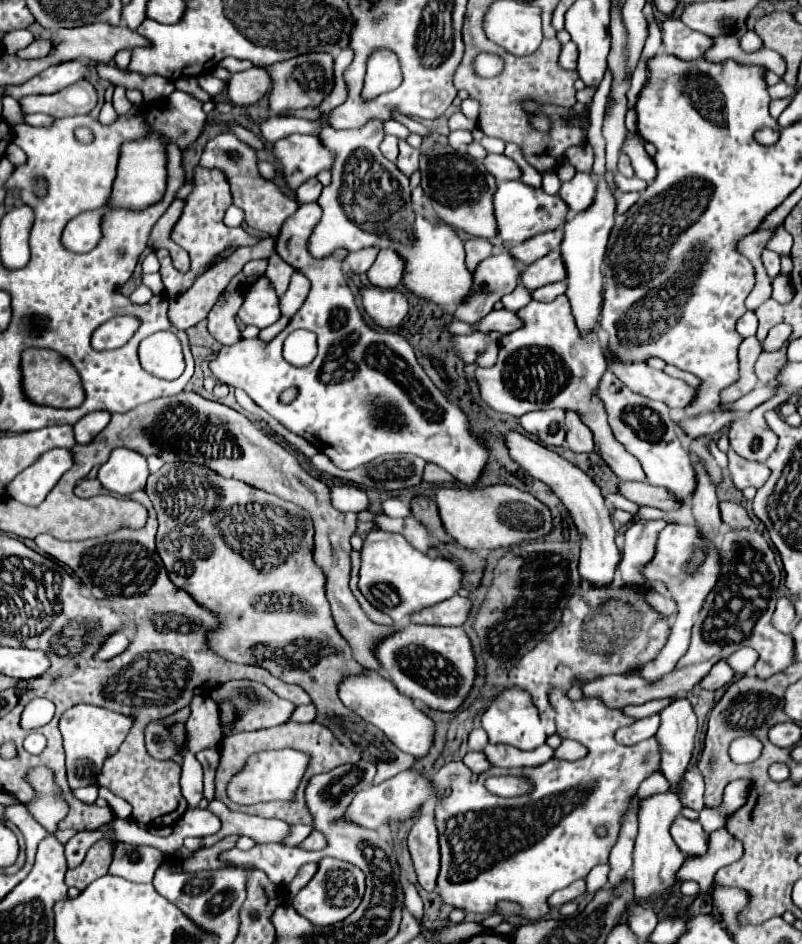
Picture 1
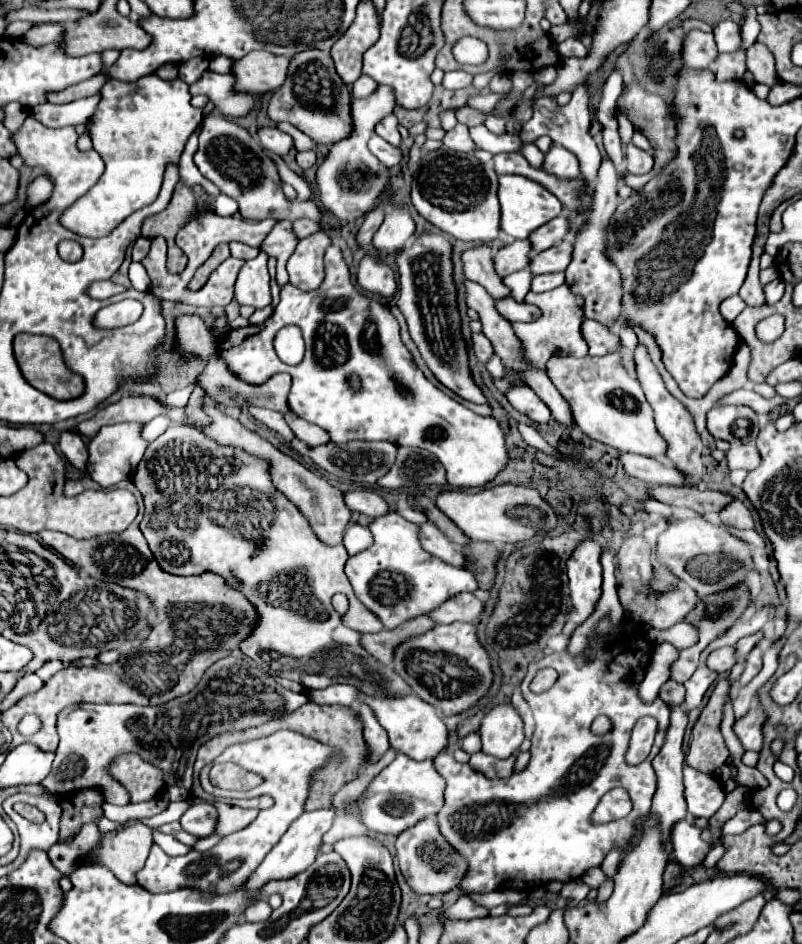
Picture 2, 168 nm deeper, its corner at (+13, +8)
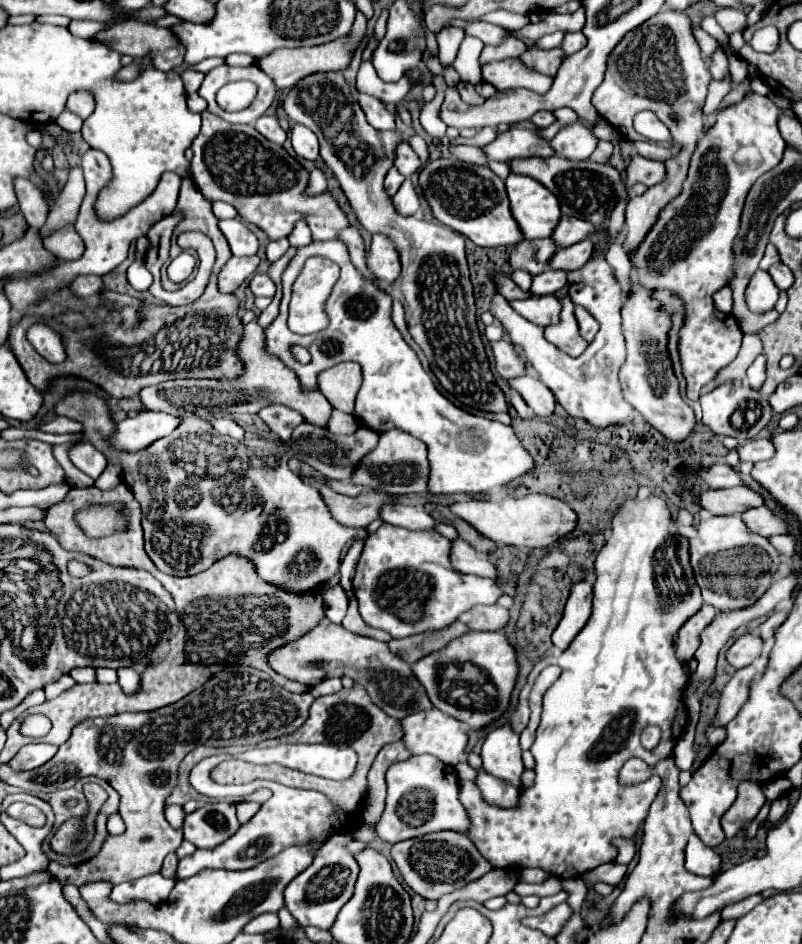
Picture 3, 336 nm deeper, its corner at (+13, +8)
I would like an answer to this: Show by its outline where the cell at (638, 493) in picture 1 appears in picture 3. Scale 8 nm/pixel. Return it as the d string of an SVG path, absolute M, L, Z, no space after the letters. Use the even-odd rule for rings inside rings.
M735 486L727 490L705 490L699 494L697 504L711 514L739 514L753 506L761 506L763 498L747 486Z

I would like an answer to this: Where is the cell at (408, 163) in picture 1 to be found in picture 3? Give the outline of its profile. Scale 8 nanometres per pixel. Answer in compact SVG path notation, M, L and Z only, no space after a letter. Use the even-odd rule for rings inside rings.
M361 94L359 104L367 116L367 122L375 130L395 130L395 114L383 102L379 102L377 98L369 98L369 96Z

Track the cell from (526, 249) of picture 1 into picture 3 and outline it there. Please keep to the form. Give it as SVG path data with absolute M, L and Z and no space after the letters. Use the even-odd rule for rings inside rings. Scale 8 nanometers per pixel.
M561 216L559 224L555 226L551 240L555 242L555 246L565 248L571 244L577 244L581 240L585 240L595 228L589 222L583 222L579 218L569 218L569 216Z

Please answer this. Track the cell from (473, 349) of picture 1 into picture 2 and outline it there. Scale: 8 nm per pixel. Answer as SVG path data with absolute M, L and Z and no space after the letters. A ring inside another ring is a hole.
M473 334L473 350L481 364L487 364L491 360L491 356L495 354L495 350L493 350L489 338L485 338L485 334Z

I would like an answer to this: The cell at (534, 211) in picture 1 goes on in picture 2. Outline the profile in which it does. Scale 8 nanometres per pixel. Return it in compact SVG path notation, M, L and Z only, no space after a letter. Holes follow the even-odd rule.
M499 176L499 202L501 202L501 230L517 240L527 240L529 234L555 216L561 214L563 206L549 190L525 176Z

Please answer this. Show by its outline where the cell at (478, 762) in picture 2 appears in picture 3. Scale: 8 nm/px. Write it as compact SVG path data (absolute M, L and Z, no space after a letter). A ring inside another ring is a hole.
M483 768L477 770L475 784L481 788L483 798L485 798L487 802L493 802L493 804L505 806L505 808L517 804L517 794L519 794L519 790L517 790L513 784L501 780L501 778L493 778L493 776L487 774Z

